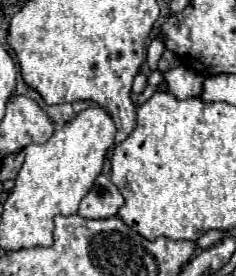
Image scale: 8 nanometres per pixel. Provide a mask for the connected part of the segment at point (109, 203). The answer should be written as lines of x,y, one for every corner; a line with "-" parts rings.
100,174
92,186
92,190
80,202
78,214
82,218
110,218
116,216
124,206
124,196
112,184
106,174

